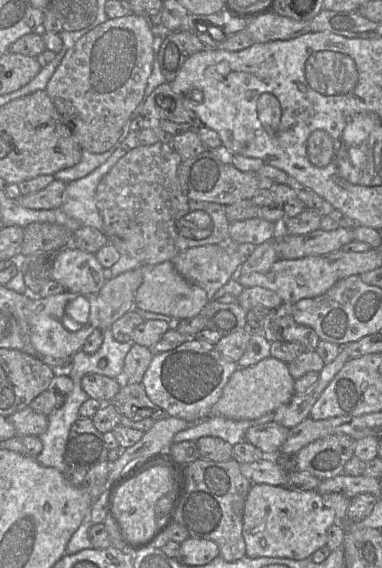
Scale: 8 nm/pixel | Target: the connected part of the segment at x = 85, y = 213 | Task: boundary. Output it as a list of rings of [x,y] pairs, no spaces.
[[[131,129],[121,146],[99,167],[83,178],[66,183],[60,208],[81,226],[94,227],[103,232],[103,220],[95,203],[95,192],[101,178],[128,151],[139,146],[137,131]]]

